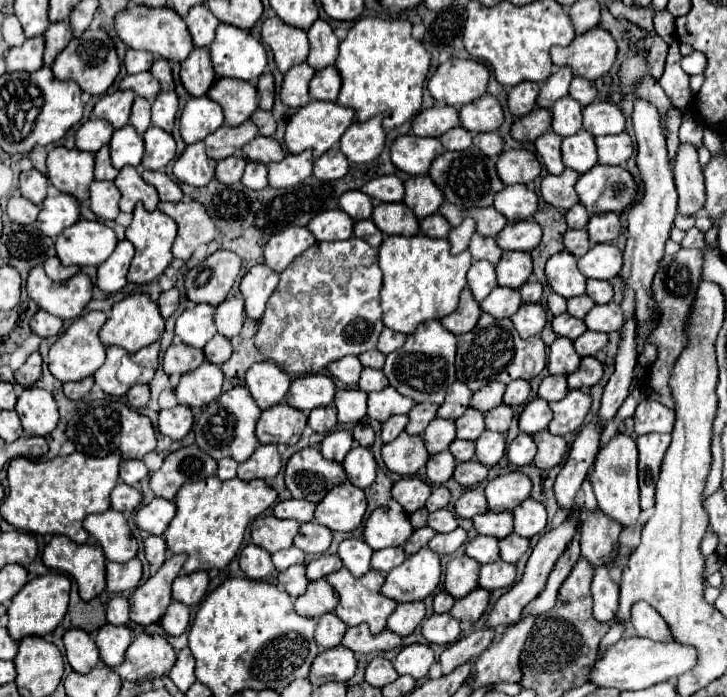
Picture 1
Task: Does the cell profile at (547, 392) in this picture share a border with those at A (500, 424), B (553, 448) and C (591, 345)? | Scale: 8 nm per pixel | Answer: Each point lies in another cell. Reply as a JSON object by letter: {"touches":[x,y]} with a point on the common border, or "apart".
{"A":"apart","B":"apart","C":"apart"}

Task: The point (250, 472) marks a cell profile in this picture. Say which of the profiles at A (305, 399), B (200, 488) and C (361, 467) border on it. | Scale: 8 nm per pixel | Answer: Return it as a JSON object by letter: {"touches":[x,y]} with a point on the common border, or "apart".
{"A":"apart","B":{"touches":[249,480]},"C":"apart"}

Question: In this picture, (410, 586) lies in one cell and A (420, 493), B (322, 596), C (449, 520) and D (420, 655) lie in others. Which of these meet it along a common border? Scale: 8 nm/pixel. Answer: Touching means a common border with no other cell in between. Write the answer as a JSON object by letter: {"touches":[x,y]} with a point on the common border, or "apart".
{"A":"apart","B":"apart","C":"apart","D":"apart"}

